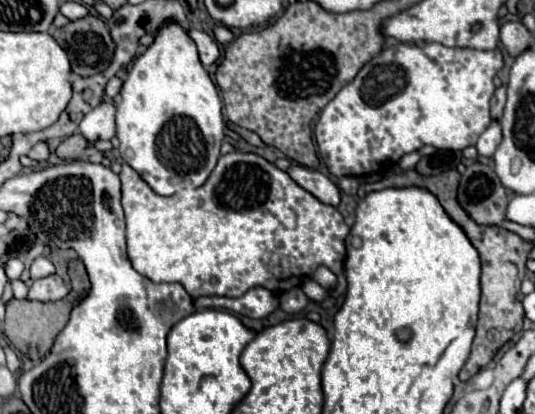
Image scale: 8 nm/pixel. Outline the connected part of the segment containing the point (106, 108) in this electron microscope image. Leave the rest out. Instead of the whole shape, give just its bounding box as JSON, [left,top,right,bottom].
[79,101,115,141]

